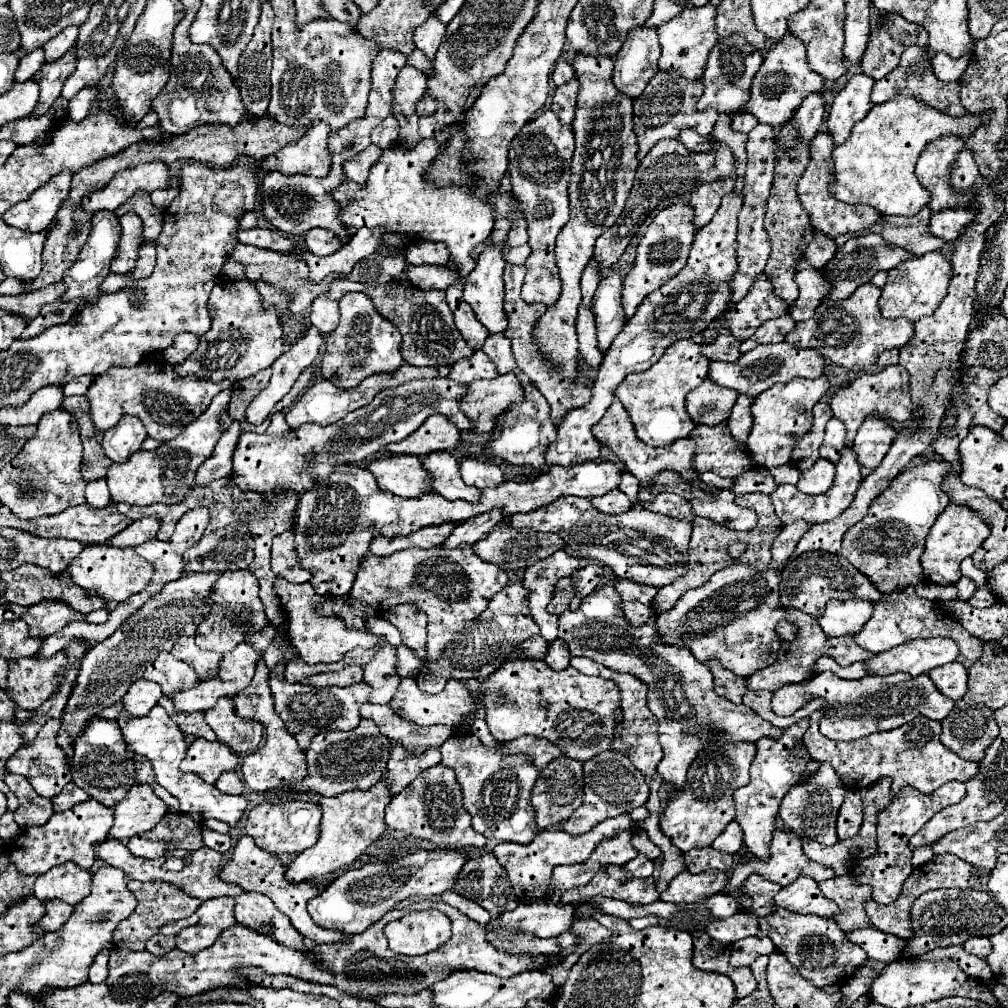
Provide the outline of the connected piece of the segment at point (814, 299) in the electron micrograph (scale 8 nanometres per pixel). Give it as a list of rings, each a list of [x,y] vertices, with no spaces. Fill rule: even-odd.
[[[804,258],[796,266],[794,280],[800,288],[800,306],[794,306],[790,310],[790,316],[796,322],[800,322],[800,320],[806,320],[814,314],[816,306],[830,292],[830,284],[822,278],[822,274],[816,268],[810,268],[810,264],[806,264]]]

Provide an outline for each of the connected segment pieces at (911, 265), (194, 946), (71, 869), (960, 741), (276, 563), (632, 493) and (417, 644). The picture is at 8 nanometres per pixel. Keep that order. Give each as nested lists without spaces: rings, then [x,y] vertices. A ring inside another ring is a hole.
[[[928,252],[924,256],[914,256],[898,264],[894,270],[888,272],[886,288],[882,288],[882,296],[878,300],[882,316],[890,320],[904,316],[910,322],[918,322],[920,318],[934,314],[934,310],[940,306],[942,298],[946,296],[950,276],[952,276],[950,262],[940,252]]]
[[[230,896],[206,900],[198,908],[200,922],[196,926],[188,926],[176,934],[176,948],[196,954],[208,944],[214,944],[218,934],[232,924],[236,924],[234,918],[234,900]]]
[[[66,862],[40,874],[34,884],[34,896],[40,900],[60,898],[68,904],[78,904],[90,894],[92,874],[74,862]]]
[[[956,702],[954,712],[942,720],[942,744],[956,752],[964,760],[980,760],[984,748],[998,736],[998,726],[994,720],[994,712],[986,706],[972,706]]]
[[[284,532],[274,538],[272,572],[294,584],[302,584],[302,582],[310,580],[310,572],[298,568],[298,562],[294,556],[294,532]]]
[[[626,470],[626,476],[622,478],[620,490],[628,496],[628,500],[630,500],[632,508],[634,508],[634,506],[636,506],[636,502],[638,502],[638,490],[640,490],[640,484],[638,484],[638,480],[634,480],[634,476],[632,476],[628,470]]]
[[[402,604],[388,612],[382,612],[382,618],[394,624],[400,634],[402,642],[414,650],[422,660],[426,658],[426,614],[414,604]]]

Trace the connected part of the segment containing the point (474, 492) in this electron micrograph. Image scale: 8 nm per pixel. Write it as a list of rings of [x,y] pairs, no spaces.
[[[432,452],[422,458],[426,468],[434,472],[434,492],[440,494],[446,500],[466,500],[466,502],[478,502],[482,492],[478,488],[466,486],[460,470],[458,460],[450,452]]]

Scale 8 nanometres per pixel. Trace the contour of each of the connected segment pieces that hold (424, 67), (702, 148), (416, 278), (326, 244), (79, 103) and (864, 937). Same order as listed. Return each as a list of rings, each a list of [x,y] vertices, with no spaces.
[[[415,48],[412,54],[407,58],[406,64],[414,66],[423,73],[428,72],[432,67],[430,61],[419,49]]]
[[[682,130],[678,140],[684,142],[684,146],[692,152],[712,152],[712,148],[714,148],[714,140],[710,136],[702,138],[694,130]]]
[[[408,264],[406,278],[418,288],[446,290],[458,278],[458,274],[450,266],[426,266],[426,264],[414,266],[414,264]]]
[[[314,228],[306,234],[306,248],[312,252],[312,254],[320,254],[320,256],[326,256],[334,250],[340,248],[338,244],[338,238],[332,234],[332,232],[326,232],[322,228]]]
[[[86,86],[86,88],[82,88],[82,90],[70,100],[70,108],[68,108],[70,120],[82,122],[82,120],[90,114],[90,108],[92,108],[92,104],[98,100],[98,96],[100,96],[98,86]]]
[[[862,928],[862,930],[852,930],[850,938],[854,940],[854,944],[862,944],[862,950],[868,952],[870,958],[882,962],[882,964],[892,964],[896,958],[900,958],[906,942],[884,934],[876,928]]]

